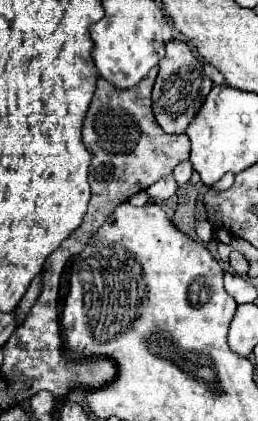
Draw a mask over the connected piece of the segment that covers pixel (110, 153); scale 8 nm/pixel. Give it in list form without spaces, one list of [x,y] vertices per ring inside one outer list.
[[[158,69],[150,71],[150,75],[146,75],[146,79],[142,79],[142,83],[138,83],[138,87],[132,87],[130,91],[118,91],[102,77],[98,79],[98,87],[90,103],[90,109],[86,113],[86,121],[82,129],[84,145],[92,153],[92,165],[88,175],[88,181],[92,187],[92,199],[82,225],[46,259],[42,267],[44,289],[58,289],[60,275],[66,261],[74,253],[80,253],[84,245],[88,245],[88,241],[96,235],[96,231],[104,225],[104,221],[122,201],[126,201],[138,191],[144,191],[146,187],[160,181],[162,177],[172,175],[174,167],[188,159],[188,153],[190,153],[188,135],[166,135],[154,121],[150,93],[152,93],[156,73]]]

